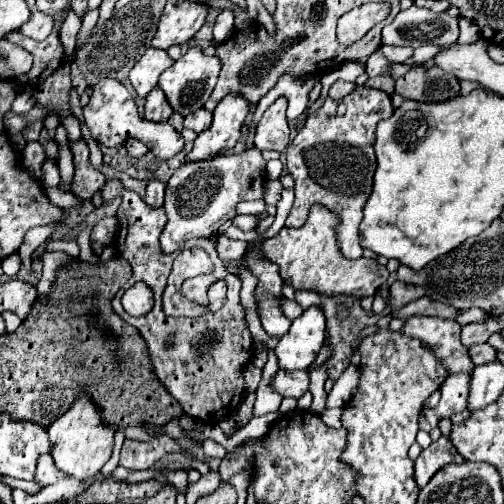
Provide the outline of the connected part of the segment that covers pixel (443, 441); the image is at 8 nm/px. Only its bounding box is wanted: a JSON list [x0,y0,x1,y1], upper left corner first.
[414,436,464,488]

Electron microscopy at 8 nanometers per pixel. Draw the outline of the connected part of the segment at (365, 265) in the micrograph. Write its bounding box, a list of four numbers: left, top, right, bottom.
[260,204,388,296]

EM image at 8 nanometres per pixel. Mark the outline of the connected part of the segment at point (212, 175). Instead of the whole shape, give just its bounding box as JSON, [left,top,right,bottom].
[160,148,266,254]

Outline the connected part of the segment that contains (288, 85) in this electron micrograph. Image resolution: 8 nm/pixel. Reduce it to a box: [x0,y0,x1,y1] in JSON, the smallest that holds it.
[246,76,318,150]

